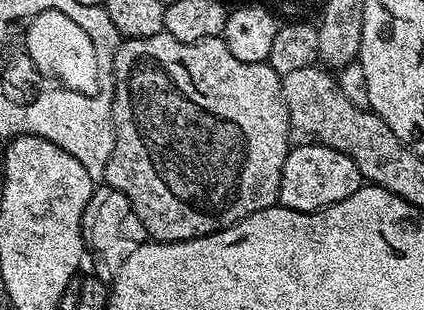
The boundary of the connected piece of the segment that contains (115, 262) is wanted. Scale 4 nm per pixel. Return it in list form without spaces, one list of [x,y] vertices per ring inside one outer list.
[[[106,184],[96,187],[89,198],[85,212],[82,213],[82,234],[88,259],[92,260],[95,270],[94,277],[106,283],[111,283],[121,265],[148,239],[147,230],[141,224],[129,204],[129,200],[119,190]]]

